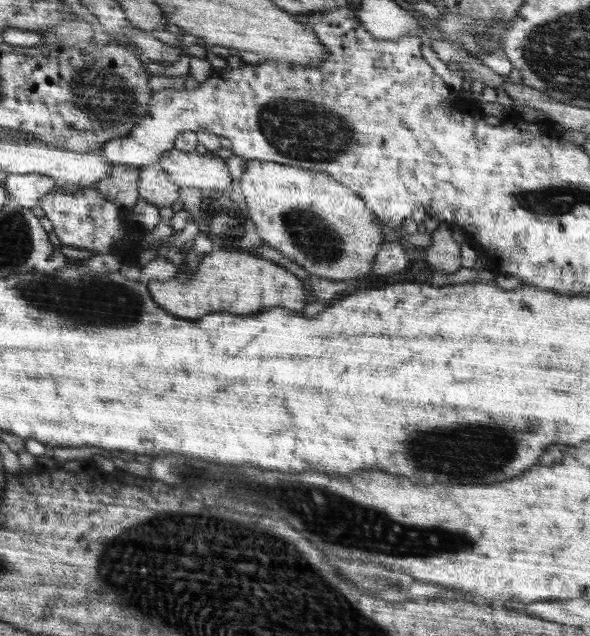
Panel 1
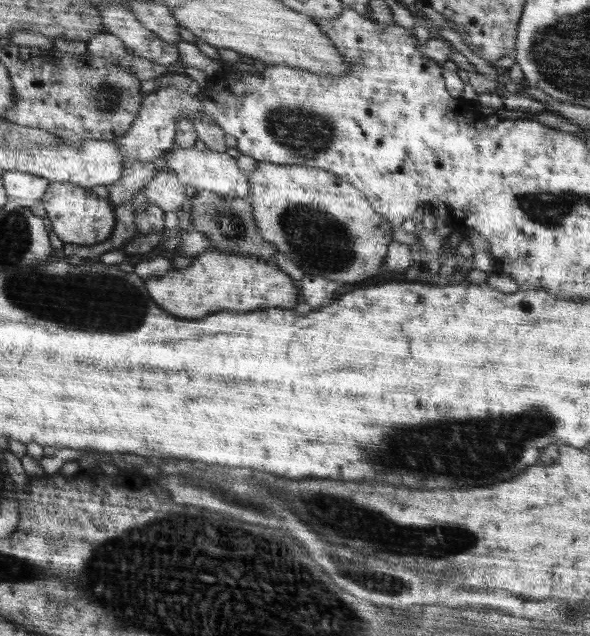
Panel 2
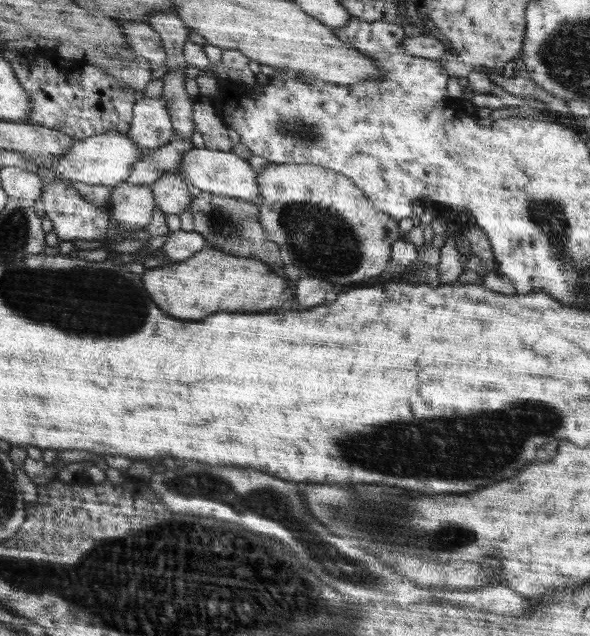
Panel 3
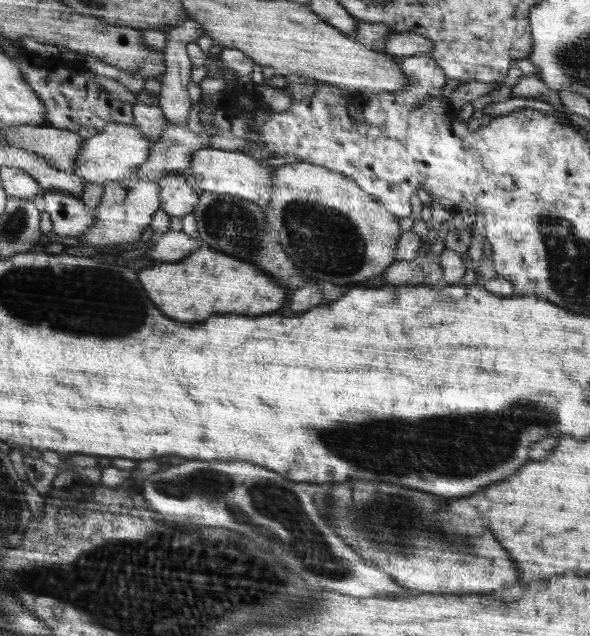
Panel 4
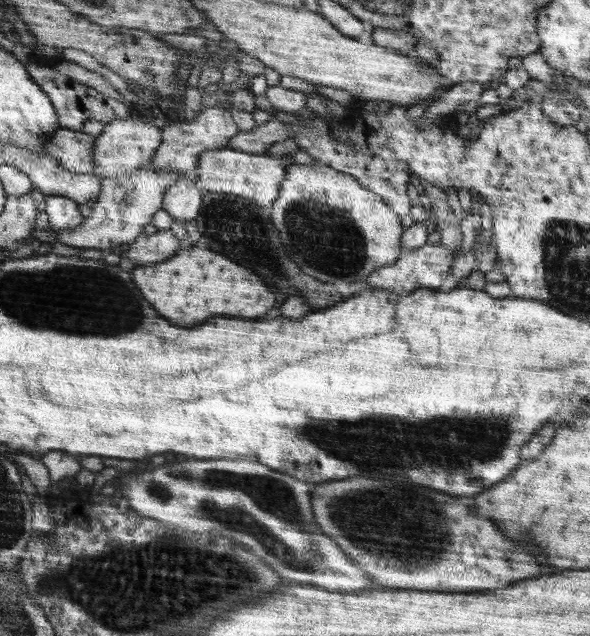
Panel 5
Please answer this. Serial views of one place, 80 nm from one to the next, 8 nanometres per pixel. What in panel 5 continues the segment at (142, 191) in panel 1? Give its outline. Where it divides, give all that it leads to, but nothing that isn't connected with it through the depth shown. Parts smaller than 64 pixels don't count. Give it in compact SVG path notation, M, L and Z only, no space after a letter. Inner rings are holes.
M184 175L180 176L179 180L174 182L165 193L162 209L175 219L184 220L188 225L188 221L200 216L203 205L200 188L190 184Z

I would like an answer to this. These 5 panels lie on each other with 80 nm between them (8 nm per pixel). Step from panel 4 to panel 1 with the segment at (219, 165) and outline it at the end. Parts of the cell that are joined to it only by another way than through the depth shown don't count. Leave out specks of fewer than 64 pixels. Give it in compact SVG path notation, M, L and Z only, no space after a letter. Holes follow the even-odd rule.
M171 148L164 154L158 164L180 187L210 188L214 190L224 190L224 192L228 192L228 190L234 191L232 179L224 161L225 159L218 157L216 153L208 152L202 155L196 153L195 150L192 152L182 152L176 148Z

